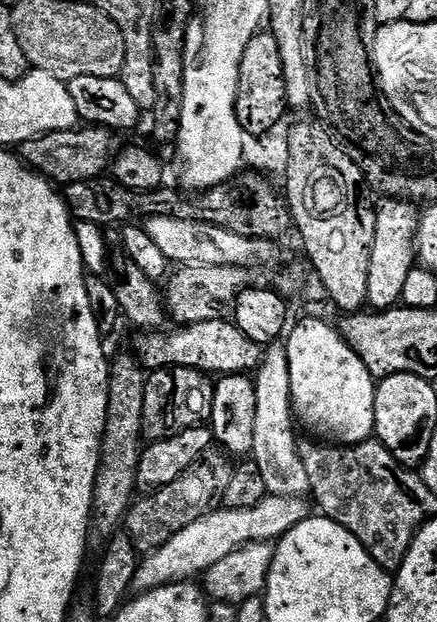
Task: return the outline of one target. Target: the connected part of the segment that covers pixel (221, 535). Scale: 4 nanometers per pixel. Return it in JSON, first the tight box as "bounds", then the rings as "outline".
{"bounds":[133,494,312,592],"outline":[[[271,494],[252,508],[235,510],[219,508],[213,510],[211,514],[205,514],[200,520],[196,520],[196,524],[188,524],[184,532],[176,532],[176,536],[172,536],[168,544],[164,544],[152,554],[145,555],[139,561],[133,589],[145,592],[168,586],[171,582],[197,579],[197,574],[198,577],[205,575],[210,567],[224,560],[224,556],[228,556],[241,546],[248,545],[249,542],[273,543],[283,538],[289,530],[296,528],[296,524],[311,517],[312,510],[306,507],[306,501],[305,497],[290,498]]]}

